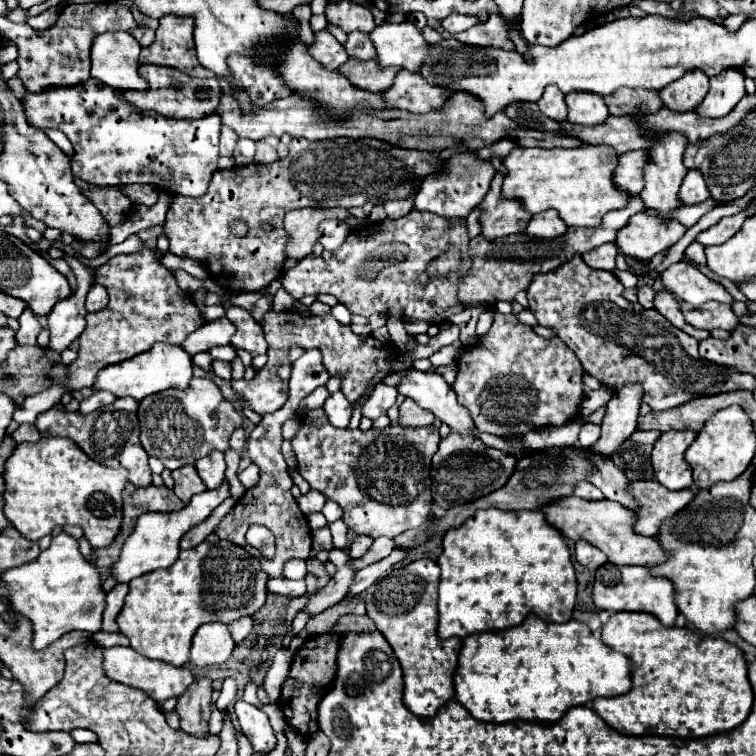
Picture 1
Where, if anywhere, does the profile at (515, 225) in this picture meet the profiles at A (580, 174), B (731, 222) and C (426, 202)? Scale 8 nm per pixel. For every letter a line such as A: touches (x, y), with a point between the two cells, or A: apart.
A: touches (512, 198)
B: apart
C: touches (486, 191)

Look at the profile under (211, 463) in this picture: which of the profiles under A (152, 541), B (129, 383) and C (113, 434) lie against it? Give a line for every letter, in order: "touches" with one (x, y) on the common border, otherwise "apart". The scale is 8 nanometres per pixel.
A: touches (217, 486)
B: apart
C: apart

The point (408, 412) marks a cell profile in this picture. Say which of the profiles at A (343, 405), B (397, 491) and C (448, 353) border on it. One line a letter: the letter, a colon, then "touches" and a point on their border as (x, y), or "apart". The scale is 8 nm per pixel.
A: apart
B: touches (414, 426)
C: apart

